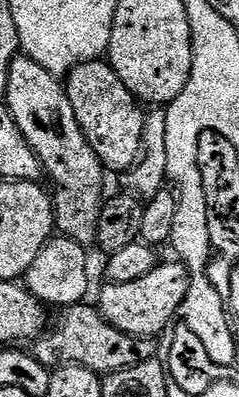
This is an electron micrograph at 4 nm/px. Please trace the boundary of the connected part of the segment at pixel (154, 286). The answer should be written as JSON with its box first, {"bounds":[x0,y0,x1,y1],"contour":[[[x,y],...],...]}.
{"bounds":[96,259,190,338],"contour":[[[177,259],[163,260],[148,275],[140,279],[132,279],[132,283],[116,283],[115,281],[103,284],[98,293],[96,308],[103,319],[112,327],[124,331],[128,335],[137,337],[157,338],[171,328],[177,318],[178,308],[183,305],[188,295],[190,278],[186,266]]]}

